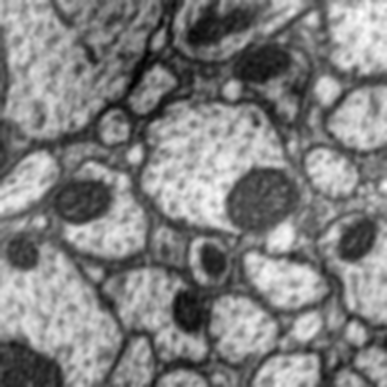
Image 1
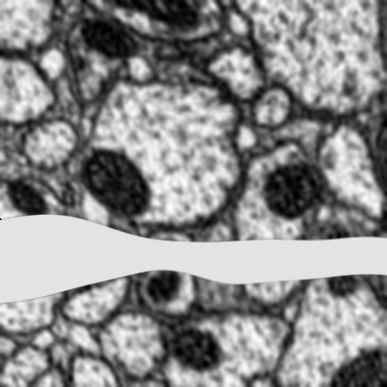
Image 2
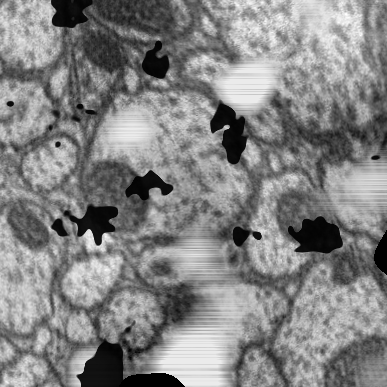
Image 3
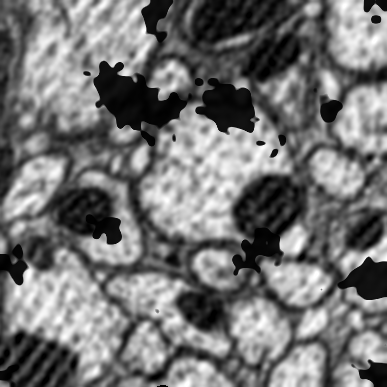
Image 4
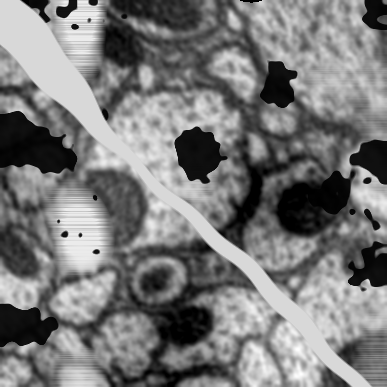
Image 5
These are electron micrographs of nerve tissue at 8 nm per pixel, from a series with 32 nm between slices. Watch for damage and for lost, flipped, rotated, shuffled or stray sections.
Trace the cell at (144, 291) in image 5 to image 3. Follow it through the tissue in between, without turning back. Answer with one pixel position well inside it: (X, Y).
(167, 266)

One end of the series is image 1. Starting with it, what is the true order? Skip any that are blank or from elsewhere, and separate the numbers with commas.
1, 2, 5, 3, 4

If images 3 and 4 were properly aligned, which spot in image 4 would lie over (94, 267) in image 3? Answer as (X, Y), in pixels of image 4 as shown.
(292, 270)

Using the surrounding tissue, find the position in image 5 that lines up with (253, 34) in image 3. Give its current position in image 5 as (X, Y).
(271, 27)

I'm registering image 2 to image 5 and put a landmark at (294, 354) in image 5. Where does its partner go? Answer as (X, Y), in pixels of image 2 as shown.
(299, 380)

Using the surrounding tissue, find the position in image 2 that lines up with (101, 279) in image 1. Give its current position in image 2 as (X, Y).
(288, 319)

